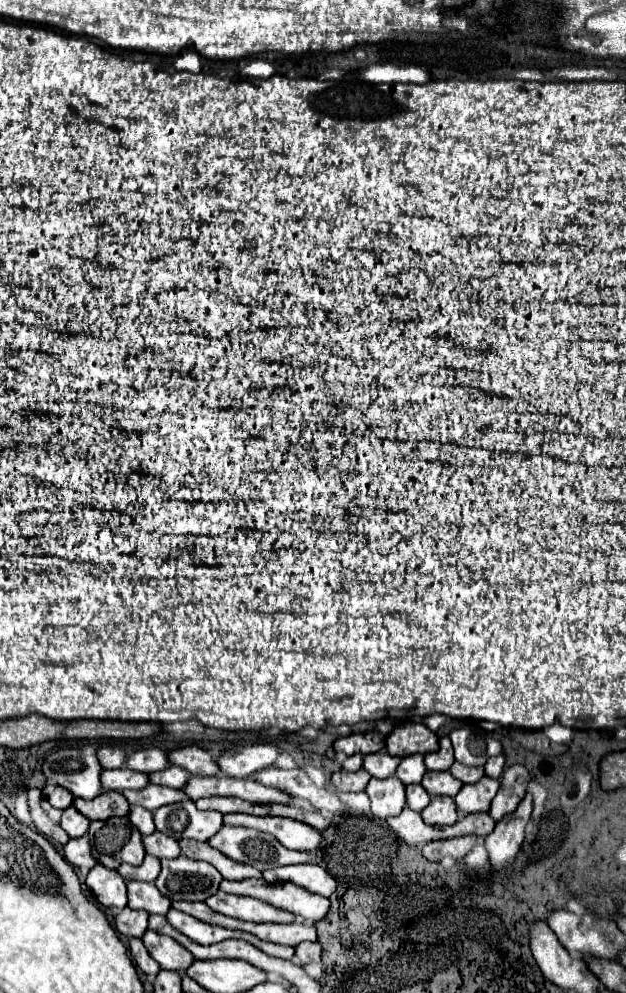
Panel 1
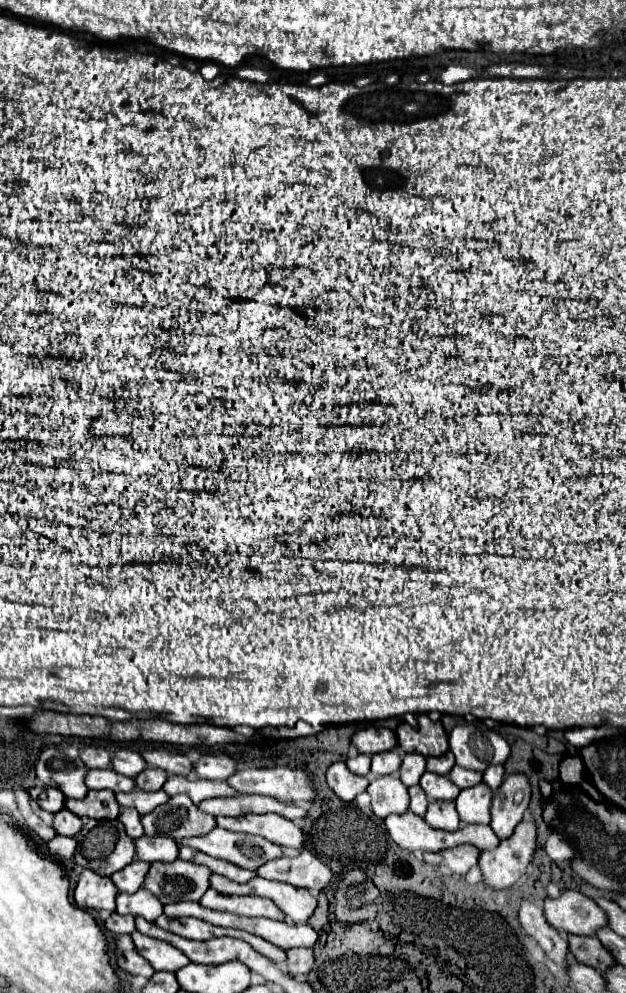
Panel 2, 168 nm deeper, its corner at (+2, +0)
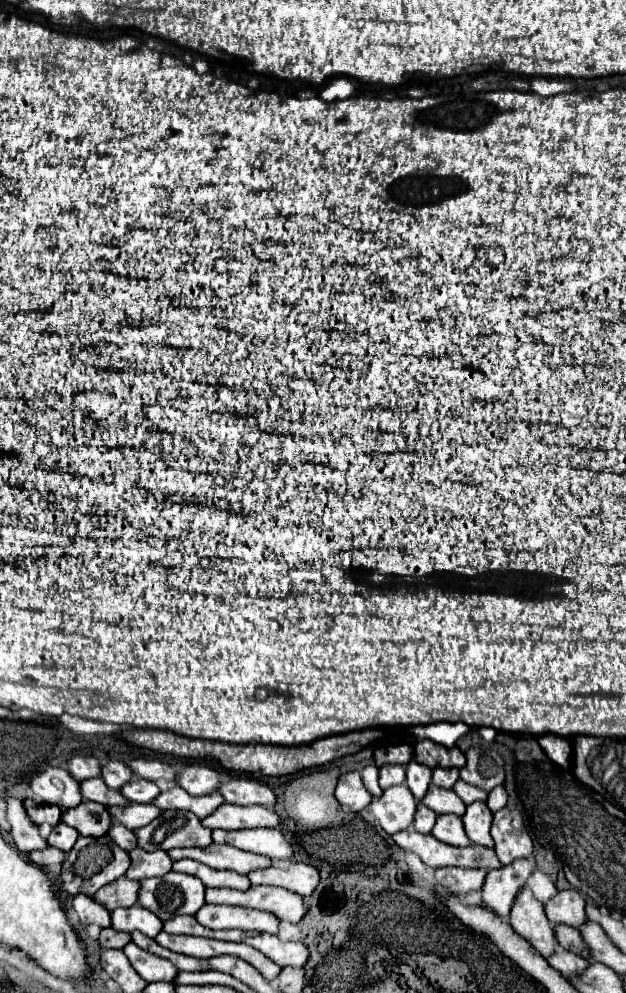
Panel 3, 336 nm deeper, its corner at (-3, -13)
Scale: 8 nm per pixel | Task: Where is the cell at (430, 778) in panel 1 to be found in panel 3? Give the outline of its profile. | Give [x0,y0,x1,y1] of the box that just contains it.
[420,783,466,817]

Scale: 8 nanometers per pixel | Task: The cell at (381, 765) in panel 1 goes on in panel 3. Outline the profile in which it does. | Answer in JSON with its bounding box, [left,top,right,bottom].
[380,765,404,789]

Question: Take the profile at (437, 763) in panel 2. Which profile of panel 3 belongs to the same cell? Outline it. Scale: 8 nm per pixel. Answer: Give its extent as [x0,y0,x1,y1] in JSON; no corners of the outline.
[432,767,460,789]

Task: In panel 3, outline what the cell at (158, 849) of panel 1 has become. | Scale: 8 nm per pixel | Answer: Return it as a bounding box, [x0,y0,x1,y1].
[126,847,172,881]

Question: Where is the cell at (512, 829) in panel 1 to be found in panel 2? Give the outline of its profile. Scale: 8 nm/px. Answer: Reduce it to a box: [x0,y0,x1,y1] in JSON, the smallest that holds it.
[479,812,535,890]

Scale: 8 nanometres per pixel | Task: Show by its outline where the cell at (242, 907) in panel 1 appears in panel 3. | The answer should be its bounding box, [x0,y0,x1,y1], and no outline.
[194,905,278,933]

